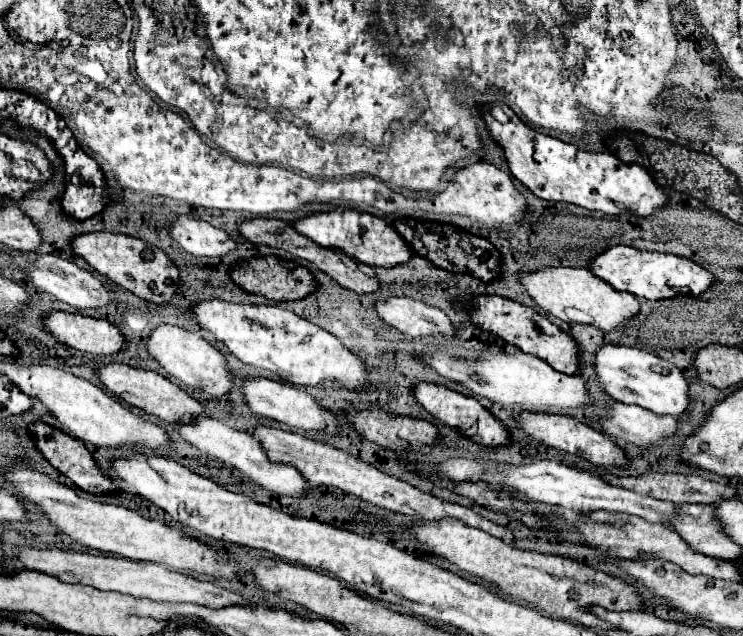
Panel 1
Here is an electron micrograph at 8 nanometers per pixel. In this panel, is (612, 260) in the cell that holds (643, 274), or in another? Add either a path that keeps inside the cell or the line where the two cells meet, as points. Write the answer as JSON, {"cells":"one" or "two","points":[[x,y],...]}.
{"cells":"one","points":[[638,276]]}

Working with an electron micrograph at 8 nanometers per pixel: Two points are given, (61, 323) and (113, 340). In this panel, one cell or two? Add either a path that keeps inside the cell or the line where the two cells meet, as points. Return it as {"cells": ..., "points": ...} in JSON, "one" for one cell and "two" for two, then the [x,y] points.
{"cells":"one","points":[[89,341]]}

